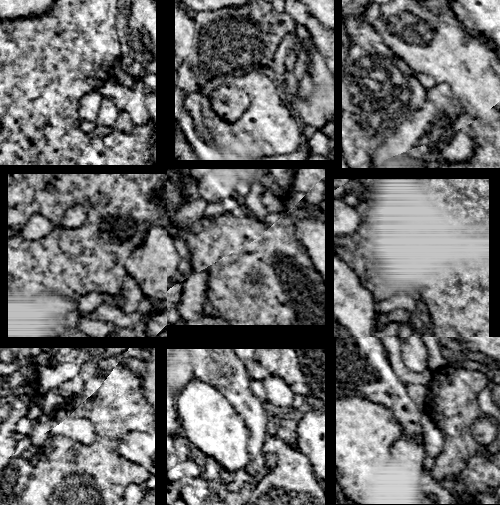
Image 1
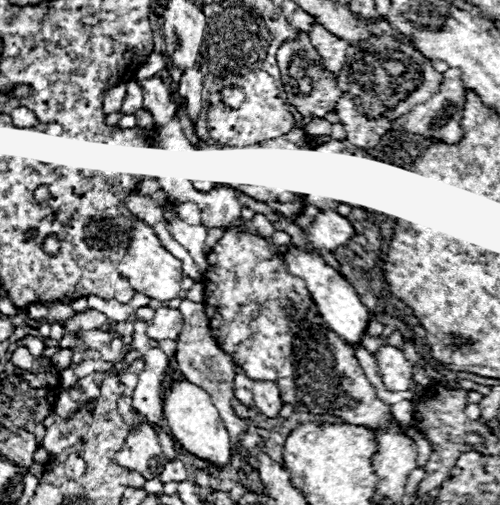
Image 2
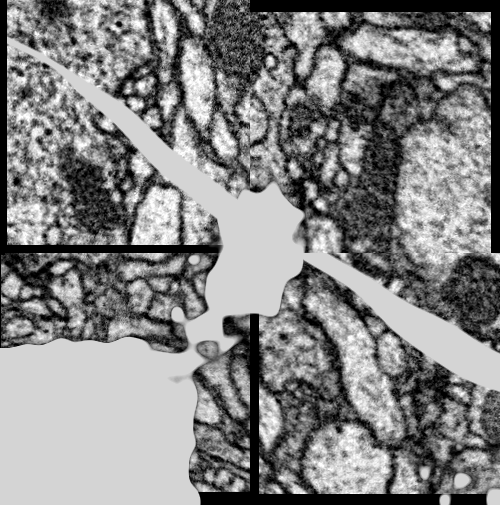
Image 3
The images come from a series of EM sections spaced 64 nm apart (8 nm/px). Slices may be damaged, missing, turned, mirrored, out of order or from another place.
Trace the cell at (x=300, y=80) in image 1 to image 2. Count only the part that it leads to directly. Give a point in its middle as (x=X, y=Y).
(x=311, y=91)

